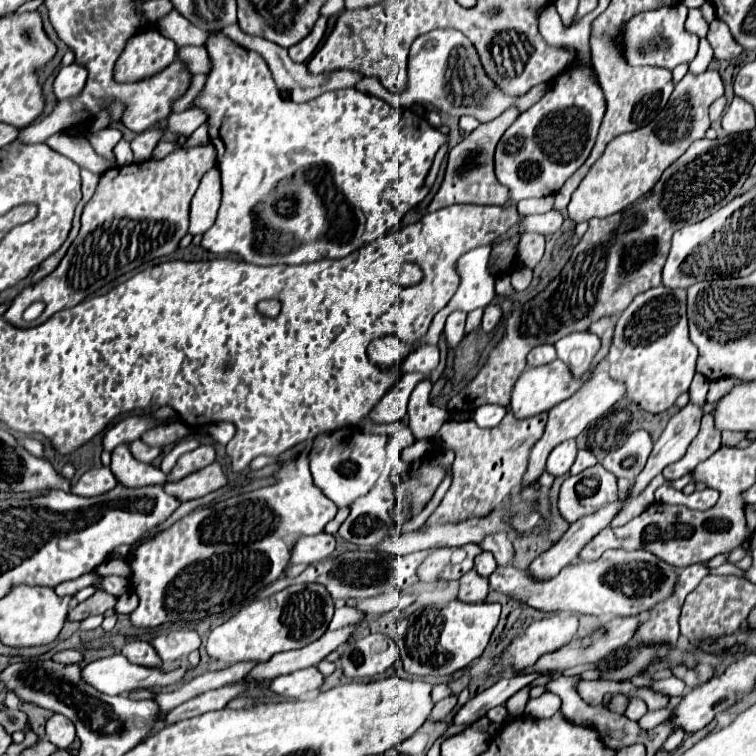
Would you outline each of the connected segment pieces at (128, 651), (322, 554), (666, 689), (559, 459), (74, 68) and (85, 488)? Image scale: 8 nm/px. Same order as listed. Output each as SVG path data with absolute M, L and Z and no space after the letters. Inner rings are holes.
M130 641L124 645L122 655L136 665L142 667L162 667L162 659L158 657L156 649L146 641Z
M324 531L320 535L312 535L312 537L300 537L292 549L288 567L298 565L298 563L304 563L304 565L318 563L318 561L330 557L334 547L336 547L334 535L328 535Z
M674 675L661 680L653 680L650 686L652 689L666 694L670 698L682 696L686 687L685 683Z
M568 439L568 441L560 443L558 447L554 447L554 451L548 457L546 471L550 475L554 475L554 477L566 475L570 471L570 467L572 467L574 459L576 459L576 441Z
M72 63L72 65L60 69L60 73L56 77L56 83L54 83L54 93L60 101L68 99L72 95L78 95L82 91L84 83L86 83L84 67L80 67L78 63Z
M98 467L98 469L90 469L86 471L74 485L72 491L80 497L94 497L94 495L102 495L110 489L114 489L118 485L116 477L112 475L110 467Z

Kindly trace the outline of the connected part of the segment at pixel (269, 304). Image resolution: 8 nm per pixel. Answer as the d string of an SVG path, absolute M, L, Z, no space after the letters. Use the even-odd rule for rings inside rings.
M270 299L270 301L260 301L260 303L258 303L258 311L260 311L262 315L266 315L266 317L276 317L276 315L280 313L280 301L274 301L274 299Z

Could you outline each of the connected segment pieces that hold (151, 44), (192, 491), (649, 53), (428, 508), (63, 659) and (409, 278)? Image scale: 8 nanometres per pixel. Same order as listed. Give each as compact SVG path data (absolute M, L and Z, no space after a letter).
M156 29L140 31L130 39L116 63L118 81L146 79L174 61L176 45Z
M214 461L212 465L190 473L186 479L180 479L176 483L166 483L164 491L178 497L180 501L190 501L190 499L198 499L204 497L216 489L222 489L228 483L222 467L218 461Z
M680 5L658 7L652 11L638 13L628 23L624 23L618 33L618 45L622 49L622 57L632 67L664 67L674 69L680 63L690 63L698 51L698 37L684 29L688 9Z
M447 474L447 475L445 476L445 478L443 479L443 481L441 482L441 484L439 485L439 487L437 488L437 490L435 491L435 493L434 493L432 499L428 502L428 504L424 507L424 509L423 509L418 515L416 515L414 518L412 518L410 521L408 521L408 522L404 523L403 525L401 525L400 528L398 528L398 527L394 527L394 528L392 528L392 531L394 531L394 529L397 528L397 529L400 531L400 533L404 534L404 533L408 533L408 532L416 531L417 529L421 528L421 527L425 524L425 522L426 522L426 520L428 519L428 517L434 512L434 510L435 510L435 509L438 507L438 505L440 504L441 500L443 499L444 495L446 494L447 490L449 489L450 485L451 485L451 482L452 482L452 478L451 478L451 476L450 476L449 474Z
M67 649L57 652L52 659L56 662L70 665L78 662L82 663L84 656L77 650Z
M407 263L400 270L400 285L402 287L412 287L414 283L419 283L422 280L423 273L419 267L413 263Z

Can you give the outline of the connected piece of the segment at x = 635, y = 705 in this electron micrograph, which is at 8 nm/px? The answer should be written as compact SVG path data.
M632 699L632 701L626 705L624 715L626 715L628 719L632 719L632 721L638 721L646 711L648 711L648 707L646 707L644 701L640 701L640 699Z

